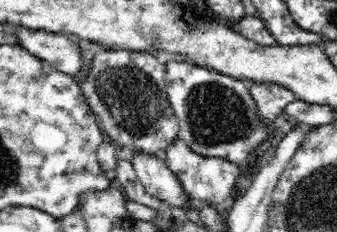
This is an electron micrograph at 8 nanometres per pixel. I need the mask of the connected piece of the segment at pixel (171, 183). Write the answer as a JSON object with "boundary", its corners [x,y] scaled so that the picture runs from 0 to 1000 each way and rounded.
{"boundary":[[[415,655],[377,672],[430,819],[519,897],[567,897],[558,836],[513,737],[457,664]]]}

